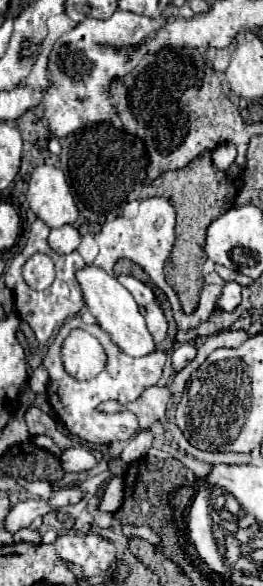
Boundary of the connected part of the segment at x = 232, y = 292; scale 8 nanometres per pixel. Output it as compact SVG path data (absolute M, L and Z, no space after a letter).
M226 283L217 301L217 306L226 312L234 311L241 302L241 289L242 286L238 283Z

